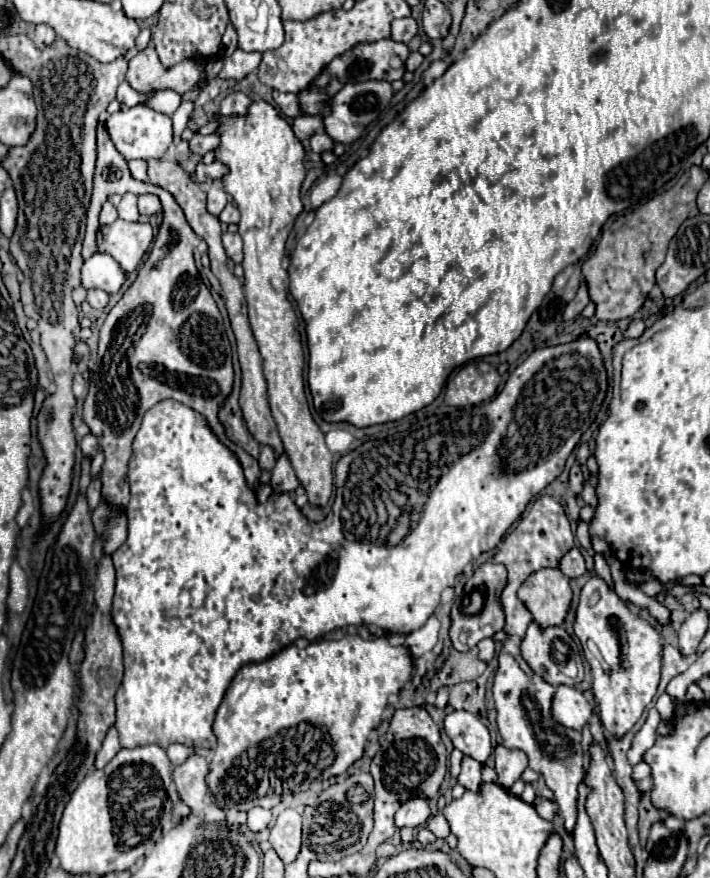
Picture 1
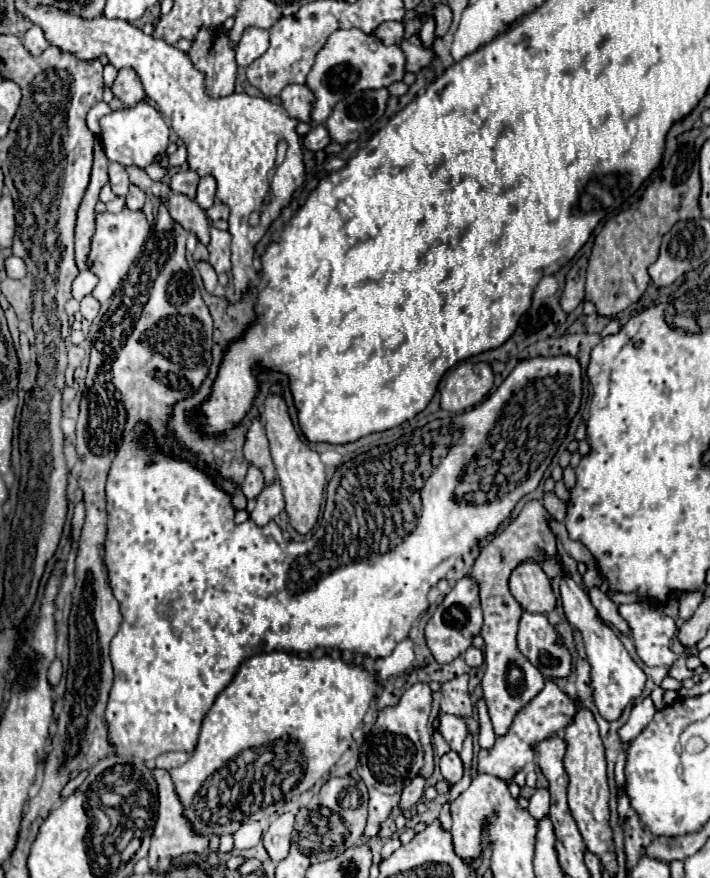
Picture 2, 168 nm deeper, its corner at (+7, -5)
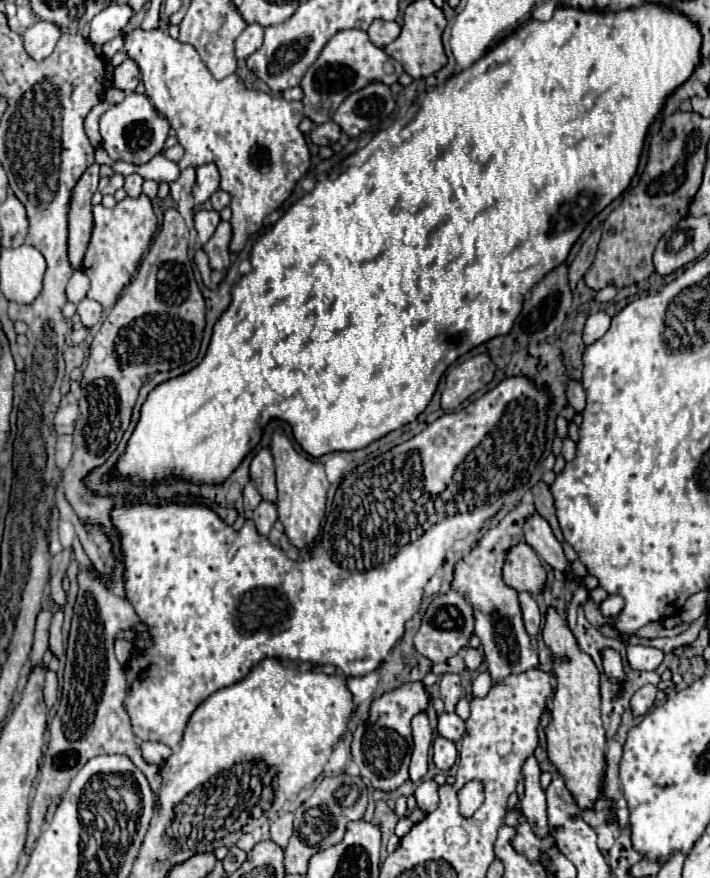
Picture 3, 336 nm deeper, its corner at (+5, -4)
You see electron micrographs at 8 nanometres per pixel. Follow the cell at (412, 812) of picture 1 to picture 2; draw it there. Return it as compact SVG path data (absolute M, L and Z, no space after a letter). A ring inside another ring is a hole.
M418 776L416 780L412 780L412 784L408 784L404 788L402 798L400 798L400 812L402 812L402 816L406 816L406 818L412 816L414 806L418 804L418 800L424 794L424 784L426 784L426 780L422 776Z

